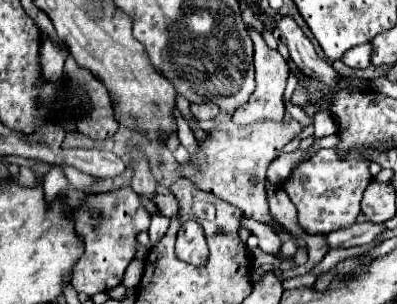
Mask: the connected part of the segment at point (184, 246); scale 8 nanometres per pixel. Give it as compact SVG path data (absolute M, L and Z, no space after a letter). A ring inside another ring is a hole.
M187 222L179 228L177 232L177 242L175 242L175 254L181 262L201 266L209 258L209 248L203 236L203 230L199 228L197 222Z

